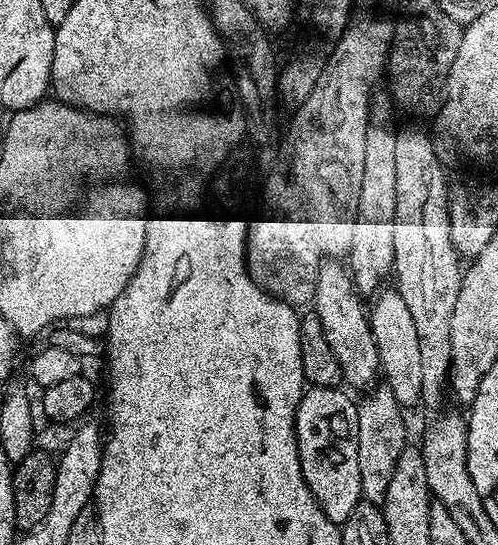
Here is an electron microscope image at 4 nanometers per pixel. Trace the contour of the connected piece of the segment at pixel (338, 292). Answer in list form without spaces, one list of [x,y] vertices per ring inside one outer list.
[[[325,260],[316,276],[314,315],[322,323],[322,331],[326,331],[326,343],[330,343],[334,359],[338,359],[338,367],[342,367],[343,384],[349,390],[368,391],[377,384],[382,370],[378,347],[372,334],[370,313],[360,301],[363,301],[362,295],[356,290],[347,268],[339,260]]]

